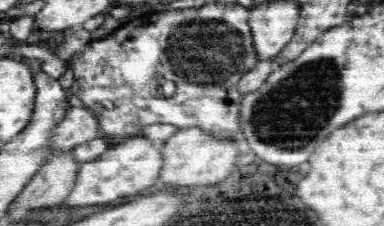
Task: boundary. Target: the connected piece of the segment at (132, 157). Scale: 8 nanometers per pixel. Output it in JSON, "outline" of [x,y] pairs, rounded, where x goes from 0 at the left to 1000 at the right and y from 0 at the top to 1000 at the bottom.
{"outline":[[[372,597],[333,606],[315,624],[297,624],[266,690],[250,708],[214,721],[198,805],[190,814],[180,863],[164,885],[172,920],[203,912],[250,912],[250,903],[286,903],[307,876],[349,867],[349,858],[385,854],[404,836],[404,805],[422,761],[427,708],[419,659],[406,659],[396,624]]]}

